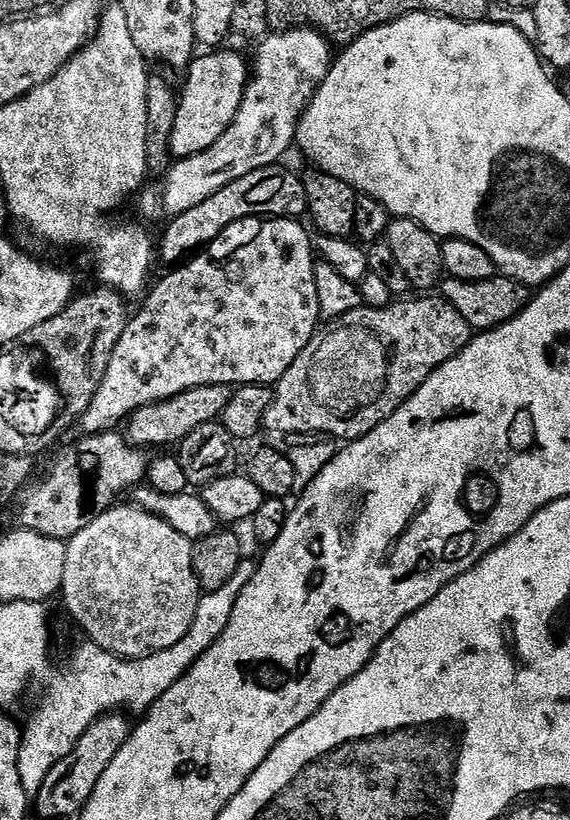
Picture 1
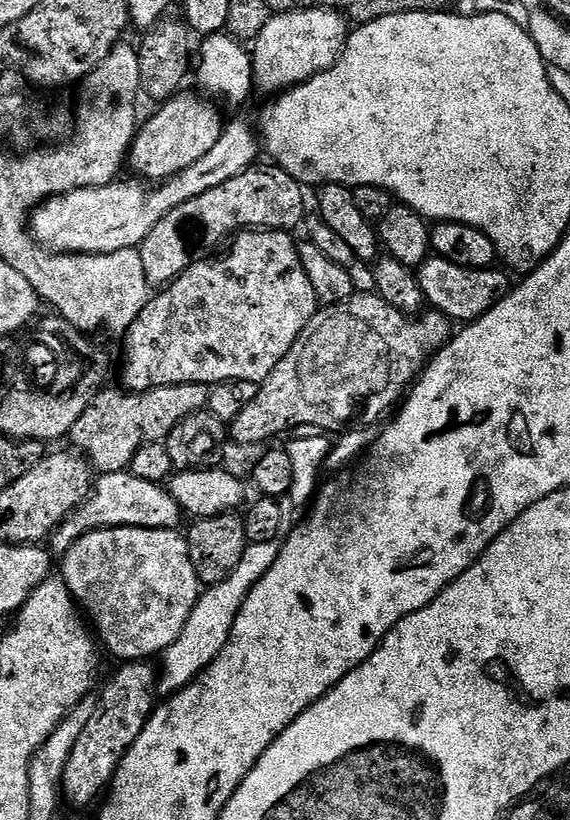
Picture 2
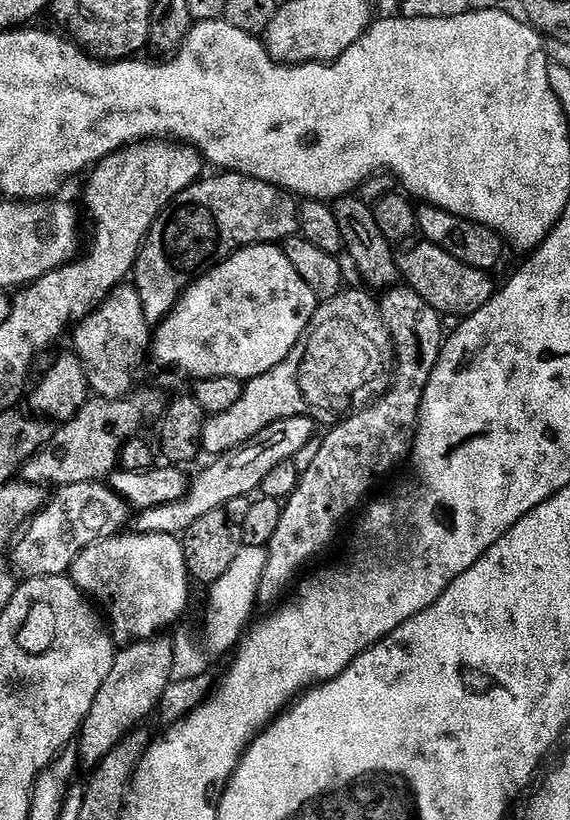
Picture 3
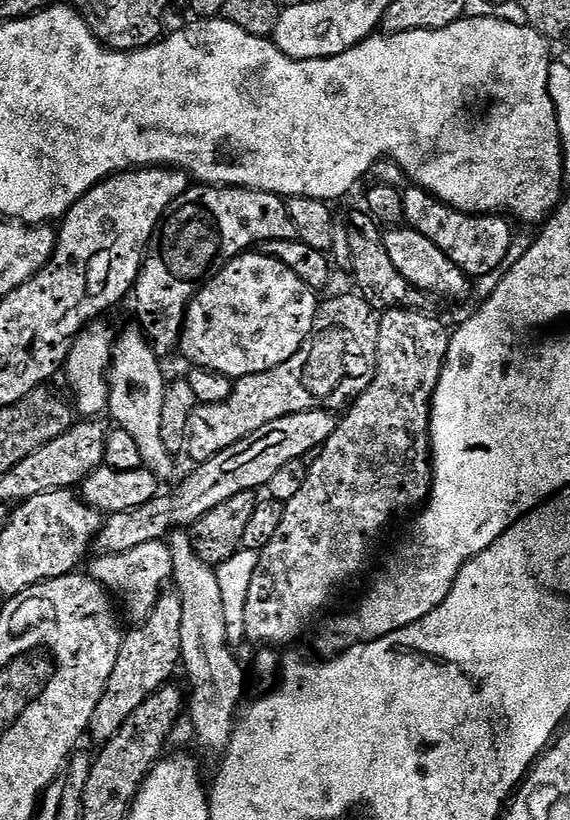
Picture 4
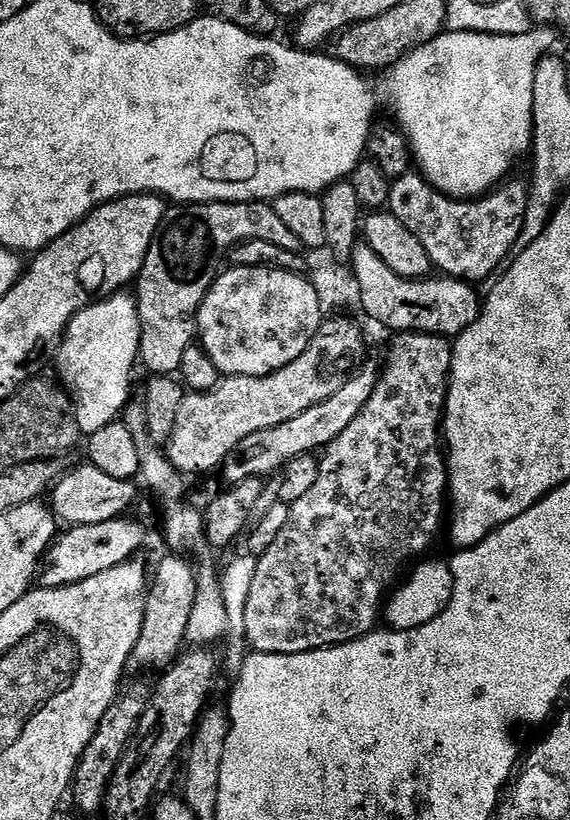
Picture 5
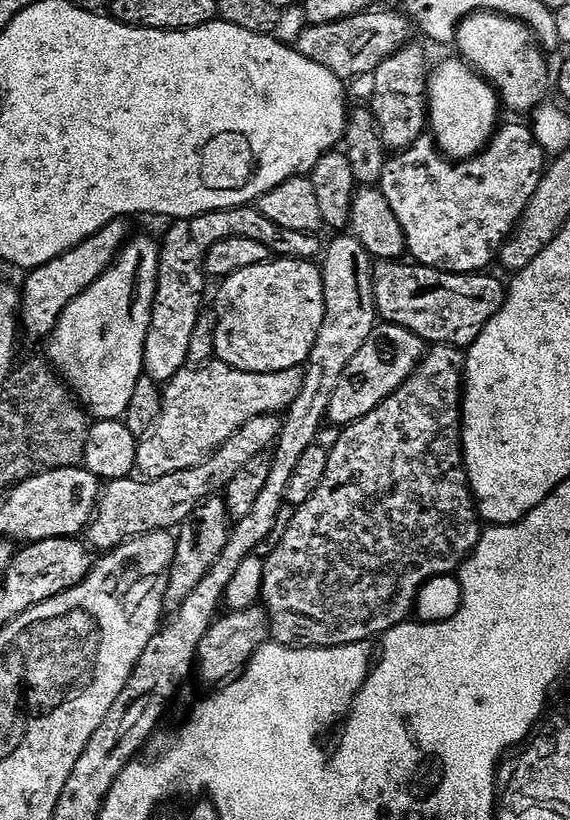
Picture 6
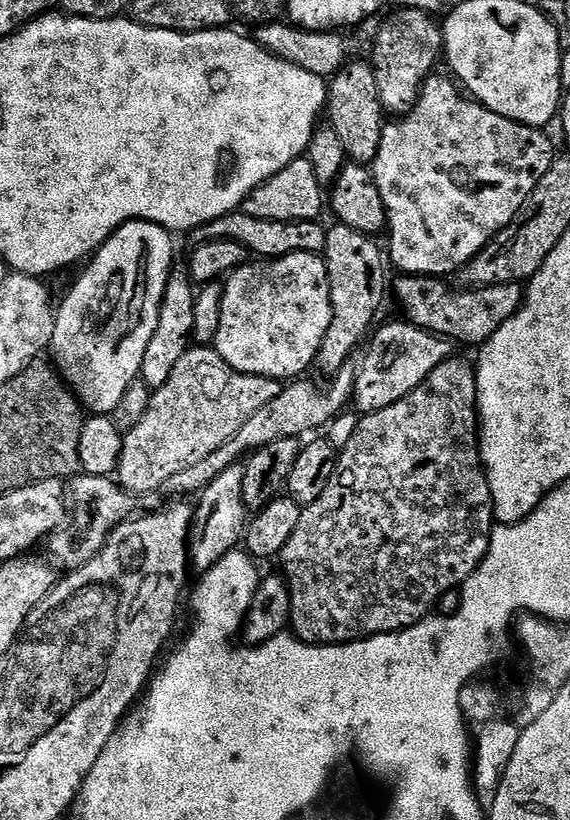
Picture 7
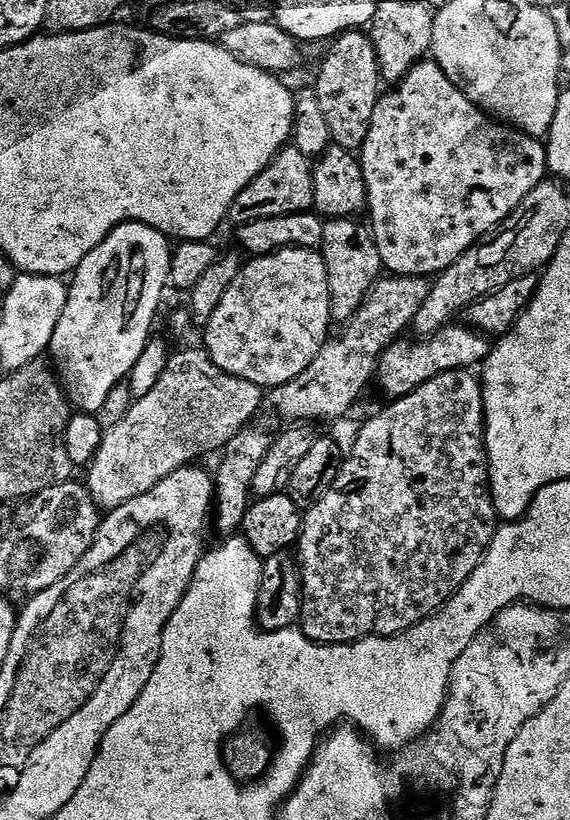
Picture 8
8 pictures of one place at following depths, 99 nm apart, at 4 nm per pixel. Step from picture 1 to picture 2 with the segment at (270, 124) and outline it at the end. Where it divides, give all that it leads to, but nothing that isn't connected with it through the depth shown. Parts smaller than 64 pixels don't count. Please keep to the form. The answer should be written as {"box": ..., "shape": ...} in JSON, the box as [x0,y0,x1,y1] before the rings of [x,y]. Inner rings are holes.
{"box":[30,8,350,256],"shape":[[[297,8],[294,12],[276,12],[262,26],[262,34],[251,45],[252,78],[257,89],[272,94],[284,94],[291,88],[312,80],[318,74],[330,70],[336,65],[348,43],[350,24],[334,8]],[[229,123],[206,158],[200,158],[194,166],[159,186],[136,180],[126,184],[113,182],[101,188],[75,188],[72,192],[45,200],[30,217],[32,239],[48,252],[69,256],[105,256],[127,248],[139,249],[146,234],[150,234],[166,214],[182,206],[182,202],[190,202],[190,198],[198,198],[198,194],[206,194],[206,190],[214,190],[214,186],[238,178],[238,174],[257,163],[256,155],[261,152],[253,129],[251,132],[244,124]]]}

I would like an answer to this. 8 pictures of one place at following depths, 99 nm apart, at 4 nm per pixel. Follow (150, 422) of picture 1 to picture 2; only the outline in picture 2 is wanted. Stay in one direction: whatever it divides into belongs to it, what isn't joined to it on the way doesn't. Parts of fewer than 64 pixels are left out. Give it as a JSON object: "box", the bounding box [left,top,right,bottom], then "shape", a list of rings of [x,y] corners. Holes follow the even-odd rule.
{"box":[70,384,210,474],"shape":[[[171,384],[152,388],[149,392],[110,388],[97,392],[82,418],[74,422],[70,433],[70,440],[81,448],[77,449],[100,474],[123,472],[131,465],[134,454],[142,450],[142,446],[167,441],[178,422],[207,409],[210,391],[206,384]]]}

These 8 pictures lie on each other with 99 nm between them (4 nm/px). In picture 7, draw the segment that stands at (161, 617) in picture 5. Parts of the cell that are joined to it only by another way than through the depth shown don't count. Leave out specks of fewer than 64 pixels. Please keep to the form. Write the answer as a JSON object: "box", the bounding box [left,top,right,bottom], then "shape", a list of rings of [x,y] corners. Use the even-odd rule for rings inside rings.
{"box":[188,463,250,573],"shape":[[[243,463],[234,464],[228,470],[222,470],[222,474],[218,474],[218,478],[199,493],[197,500],[200,501],[195,501],[192,529],[188,532],[188,558],[193,573],[209,572],[226,553],[237,551],[244,539],[250,513],[242,498],[243,473]]]}

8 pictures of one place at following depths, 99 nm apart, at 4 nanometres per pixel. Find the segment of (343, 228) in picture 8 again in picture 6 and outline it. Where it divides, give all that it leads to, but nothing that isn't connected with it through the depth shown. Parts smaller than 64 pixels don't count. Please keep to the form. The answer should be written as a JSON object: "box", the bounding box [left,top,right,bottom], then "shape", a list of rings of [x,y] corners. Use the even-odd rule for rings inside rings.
{"box":[282,234,378,454],"shape":[[[340,234],[337,240],[327,241],[322,252],[322,275],[324,278],[324,317],[322,318],[322,330],[318,330],[318,338],[314,342],[314,350],[310,350],[307,364],[303,365],[304,381],[302,382],[302,394],[294,398],[294,402],[288,407],[286,419],[283,421],[282,430],[285,435],[292,434],[287,439],[290,450],[303,454],[307,448],[317,443],[320,427],[328,420],[330,410],[330,398],[334,398],[334,390],[344,377],[346,366],[350,366],[350,350],[366,346],[366,338],[376,328],[378,317],[376,303],[374,302],[374,284],[372,282],[372,269],[374,258],[351,234]]]}

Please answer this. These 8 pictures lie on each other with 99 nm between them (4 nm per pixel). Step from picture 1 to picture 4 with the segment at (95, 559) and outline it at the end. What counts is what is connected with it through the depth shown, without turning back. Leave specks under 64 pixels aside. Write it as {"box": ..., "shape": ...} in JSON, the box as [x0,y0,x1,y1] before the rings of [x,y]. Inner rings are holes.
{"box":[90,540,173,622],"shape":[[[155,540],[154,542],[146,542],[134,550],[110,552],[97,555],[97,557],[97,560],[92,564],[92,569],[90,569],[92,579],[97,580],[109,593],[115,594],[115,592],[117,592],[117,594],[124,599],[124,608],[128,611],[128,616],[132,619],[132,622],[145,620],[145,618],[154,610],[154,606],[158,602],[160,593],[169,587],[170,581],[173,579],[171,550],[169,545]]]}

